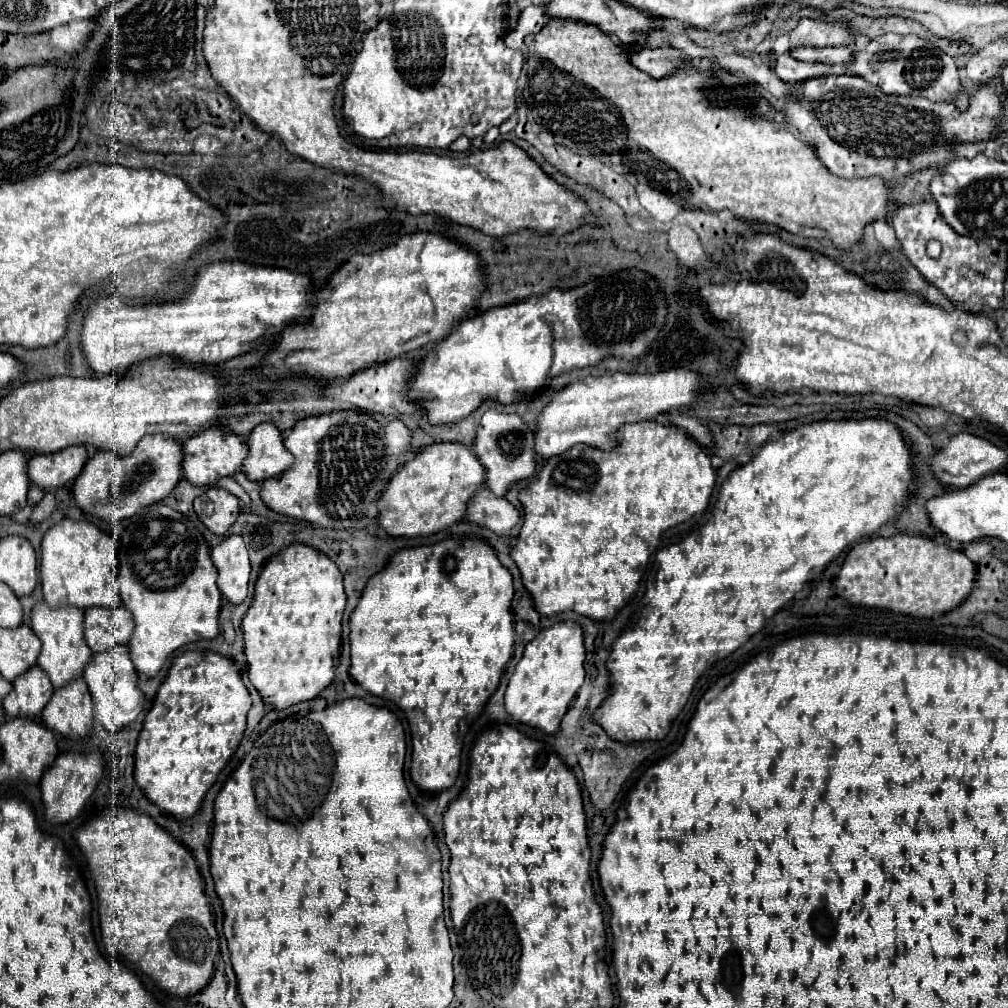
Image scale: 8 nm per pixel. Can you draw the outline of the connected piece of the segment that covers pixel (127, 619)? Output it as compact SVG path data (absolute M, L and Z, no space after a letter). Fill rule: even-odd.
M88 608L84 610L84 636L92 652L106 652L112 646L128 644L134 632L132 614L126 608Z

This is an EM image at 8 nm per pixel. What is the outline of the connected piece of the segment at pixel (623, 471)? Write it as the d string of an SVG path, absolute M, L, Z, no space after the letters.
M658 422L622 426L618 446L610 452L574 446L566 454L548 458L536 478L518 492L524 508L524 524L510 552L536 612L554 616L574 610L594 620L612 618L636 592L642 568L660 546L662 534L704 514L714 482L716 470L704 448L678 428Z

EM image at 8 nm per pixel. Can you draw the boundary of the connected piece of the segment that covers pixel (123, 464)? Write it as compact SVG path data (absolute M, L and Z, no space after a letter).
M146 436L128 456L116 456L106 450L98 450L84 464L82 472L72 484L72 498L76 506L88 514L110 522L120 522L134 516L144 506L164 500L182 476L182 446L164 436Z

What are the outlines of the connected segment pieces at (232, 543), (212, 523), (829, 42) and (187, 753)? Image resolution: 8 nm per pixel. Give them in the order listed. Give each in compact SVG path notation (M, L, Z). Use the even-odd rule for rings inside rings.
M228 536L210 552L212 562L218 570L218 588L222 596L232 604L242 604L248 592L250 560L248 550L240 536Z
M210 488L194 500L194 508L206 528L222 536L240 514L240 500L224 488Z
M800 20L796 30L790 32L790 44L814 44L814 46L848 46L854 38L852 28L844 24L826 24L816 20Z
M214 652L176 656L138 738L134 778L142 792L170 816L194 816L204 794L240 746L248 710L250 694L230 658Z

